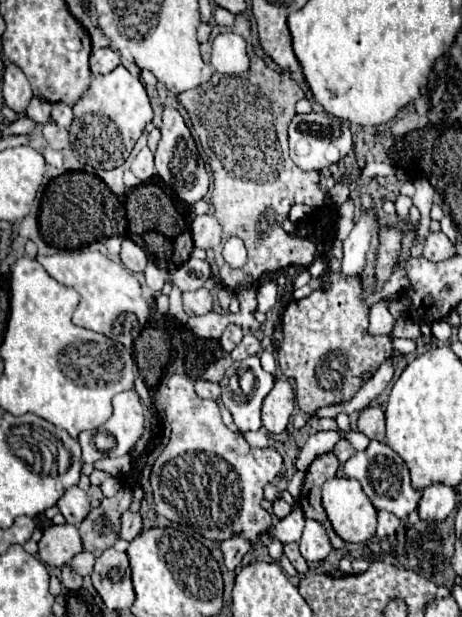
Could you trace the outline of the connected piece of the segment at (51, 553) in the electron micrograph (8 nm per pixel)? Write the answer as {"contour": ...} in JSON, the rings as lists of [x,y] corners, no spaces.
{"contour":[[[52,525],[44,531],[38,543],[40,559],[50,567],[64,567],[82,551],[82,541],[74,525]]]}

